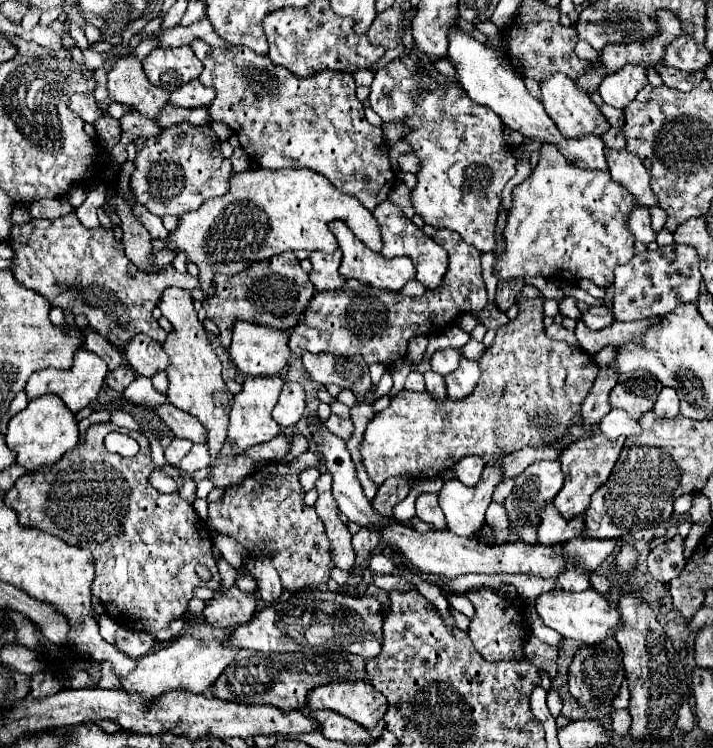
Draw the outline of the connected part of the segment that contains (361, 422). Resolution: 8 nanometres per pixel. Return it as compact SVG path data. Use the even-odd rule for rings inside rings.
M361 401L361 403L353 405L349 411L351 411L351 419L355 421L355 433L365 433L365 427L367 427L367 423L369 423L371 417L373 417L371 405Z

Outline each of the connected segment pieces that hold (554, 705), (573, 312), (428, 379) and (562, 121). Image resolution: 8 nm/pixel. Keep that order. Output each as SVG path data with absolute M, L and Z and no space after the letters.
M550 690L547 694L547 707L554 718L557 718L561 714L563 703L559 694Z
M565 297L565 299L559 303L559 311L561 311L563 315L571 317L571 319L577 319L577 317L581 315L581 311L579 311L579 307L577 307L577 299L573 299L573 297Z
M425 371L425 389L435 397L435 399L447 399L447 389L445 389L445 381L439 373L431 373Z
M555 73L543 81L541 103L547 111L547 115L553 119L553 123L561 131L561 135L567 139L579 139L579 137L585 137L587 133L597 133L597 137L603 137L607 133L607 129L611 127L609 121L599 111L599 107L591 101L591 97L587 97L587 93L583 93L583 89L579 89L575 85L575 81L567 79L567 75L563 75L563 73Z

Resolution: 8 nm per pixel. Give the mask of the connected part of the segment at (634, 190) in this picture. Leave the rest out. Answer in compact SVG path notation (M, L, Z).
M605 151L607 163L609 163L609 173L613 179L617 179L643 207L655 207L657 197L653 195L649 187L649 173L645 165L641 163L639 157L635 157L629 151Z

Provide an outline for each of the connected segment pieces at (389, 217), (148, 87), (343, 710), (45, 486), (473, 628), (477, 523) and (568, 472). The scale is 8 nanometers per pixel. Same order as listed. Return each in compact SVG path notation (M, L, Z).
M389 199L383 201L381 205L375 207L373 211L375 219L379 221L381 225L381 235L383 235L383 251L381 255L387 257L387 259L393 259L393 257L399 257L399 255L407 255L415 269L417 269L417 279L419 283L423 283L427 289L435 289L441 281L443 281L443 275L447 273L447 251L437 245L431 237L427 237L411 219L405 217L405 213L395 205L391 203Z
M161 16L150 20L141 30L141 33L135 34L132 37L132 46L130 44L131 51L125 59L117 59L117 57L107 59L107 63L111 65L111 71L109 71L109 96L104 102L97 102L102 111L105 112L111 103L123 103L123 105L129 105L129 107L133 107L133 109L139 109L139 113L143 113L145 117L151 117L151 119L155 121L155 117L159 115L159 109L163 109L163 105L169 103L169 93L163 91L163 89L159 89L159 87L155 87L155 85L151 85L151 83L147 81L147 75L143 73L143 67L141 67L141 63L135 59L134 55L137 45L139 45L144 38L160 31L161 22Z
M363 681L331 683L315 687L309 693L309 709L337 711L369 731L383 719L387 711L387 699Z
M113 423L107 425L91 425L85 431L85 441L79 443L75 449L63 455L53 467L39 469L37 473L25 473L17 479L13 489L5 493L3 503L11 507L21 527L33 527L57 535L69 545L87 549L93 553L95 559L95 581L93 581L93 595L97 595L109 613L121 627L135 629L135 631L149 631L157 633L169 627L171 621L179 619L187 611L189 599L193 599L195 587L205 587L197 573L195 565L203 563L209 569L217 569L217 563L211 555L211 535L205 529L201 535L201 517L195 513L193 505L179 497L179 491L171 495L161 495L149 483L149 475L157 469L153 467L151 447L149 441L139 431L123 429L125 435L137 439L141 451L127 459L115 453L109 453L103 445L103 437L111 431L119 431Z
M481 587L465 593L467 599L475 607L475 615L471 617L469 625L469 637L475 645L475 649L487 659L487 661L521 661L527 659L523 645L529 637L529 627L525 625L525 611L523 601L519 599L505 599L495 589Z
M495 463L485 465L483 477L475 487L465 487L455 479L445 481L439 491L439 507L445 513L447 529L461 537L473 537L485 523L485 511L499 483L501 473Z
M591 435L579 441L569 443L563 453L561 453L561 469L565 473L565 485L563 489L557 493L553 505L557 507L557 511L565 517L565 519L573 519L577 515L583 515L591 503L591 495L609 479L621 447L623 447L625 437L619 439L609 439L605 435Z

